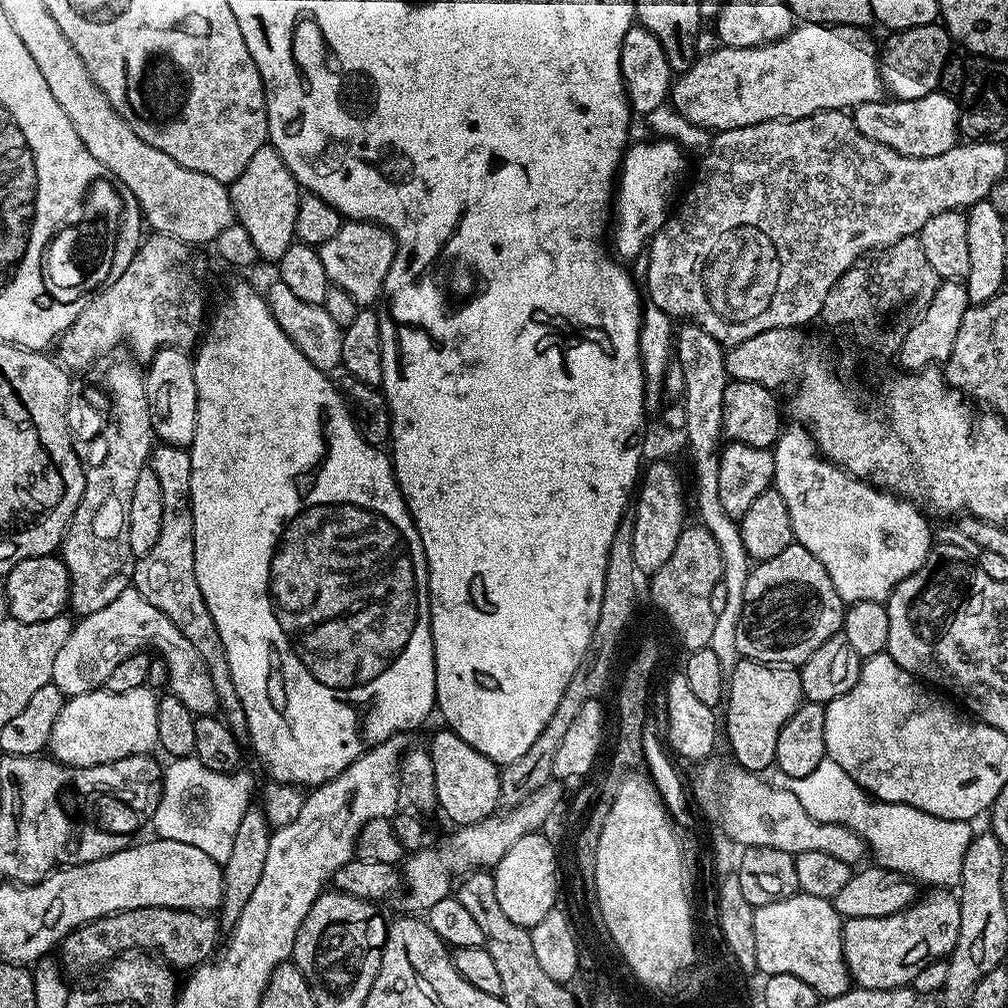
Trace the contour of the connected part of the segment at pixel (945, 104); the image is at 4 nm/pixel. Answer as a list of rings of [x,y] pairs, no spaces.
[[[939,90],[926,94],[926,98],[898,100],[885,98],[860,104],[851,113],[851,118],[866,138],[874,142],[882,142],[882,146],[890,146],[898,150],[898,154],[906,154],[914,158],[930,158],[938,154],[946,154],[958,143],[960,127],[960,110],[957,101]]]

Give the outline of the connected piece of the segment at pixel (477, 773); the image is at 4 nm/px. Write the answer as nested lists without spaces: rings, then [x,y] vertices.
[[[444,726],[441,729],[441,732],[433,734],[432,744],[427,745],[430,758],[434,762],[434,784],[438,790],[439,811],[444,811],[456,826],[482,822],[488,816],[497,815],[501,807],[501,765],[486,758],[486,754],[474,750],[470,742],[462,742],[462,738],[458,738],[451,727]]]

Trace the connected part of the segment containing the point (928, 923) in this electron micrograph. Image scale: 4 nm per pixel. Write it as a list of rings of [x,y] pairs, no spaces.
[[[928,890],[898,914],[844,920],[844,961],[855,987],[890,990],[911,985],[923,967],[951,957],[960,933],[960,901],[952,890]]]

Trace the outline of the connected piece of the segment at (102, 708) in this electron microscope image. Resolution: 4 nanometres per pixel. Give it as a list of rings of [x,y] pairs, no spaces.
[[[145,686],[125,692],[97,690],[67,697],[62,706],[62,714],[58,714],[58,722],[54,722],[54,730],[50,734],[47,751],[51,759],[59,760],[70,768],[89,768],[122,758],[155,753],[158,748],[158,696],[150,689]]]

